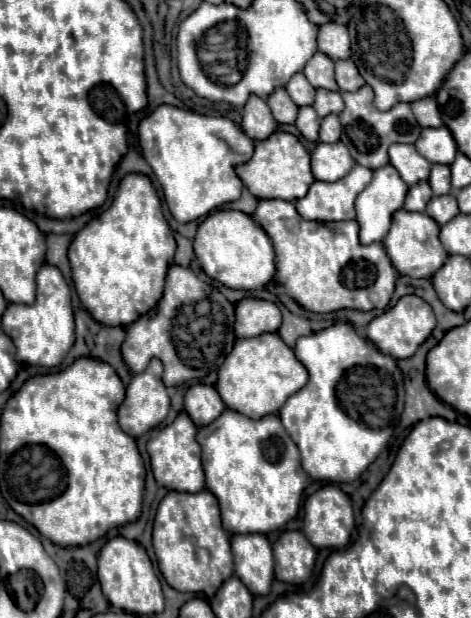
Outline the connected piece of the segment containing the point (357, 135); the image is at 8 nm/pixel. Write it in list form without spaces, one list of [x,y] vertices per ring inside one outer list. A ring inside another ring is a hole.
[[[362,85],[358,91],[352,93],[346,91],[342,93],[342,97],[344,97],[344,111],[340,113],[340,123],[342,123],[340,141],[348,147],[356,163],[368,169],[384,167],[388,165],[388,147],[392,143],[414,143],[420,137],[422,129],[414,119],[414,113],[408,103],[394,105],[388,111],[378,111],[372,105],[372,91],[368,85]]]

